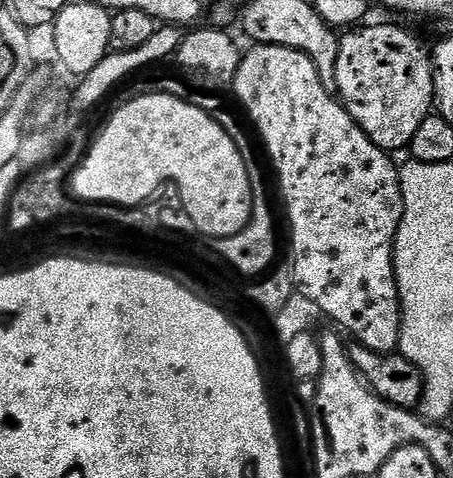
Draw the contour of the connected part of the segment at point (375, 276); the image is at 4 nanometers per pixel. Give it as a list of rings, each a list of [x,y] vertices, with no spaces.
[[[263,43],[251,46],[249,49],[251,51],[249,52],[247,50],[245,54],[243,54],[240,65],[236,69],[236,77],[234,78],[234,82],[232,84],[232,92],[234,91],[235,97],[238,98],[244,106],[246,106],[246,111],[248,114],[250,114],[251,119],[249,119],[249,122],[251,124],[254,122],[255,125],[258,126],[259,132],[257,131],[257,134],[260,136],[260,139],[260,134],[262,134],[262,139],[264,142],[266,142],[266,151],[268,154],[270,154],[270,159],[272,162],[274,162],[275,169],[278,170],[278,183],[280,186],[282,186],[282,195],[284,198],[286,198],[286,215],[288,218],[290,218],[290,241],[288,241],[288,247],[292,252],[292,256],[294,256],[294,258],[297,260],[295,271],[292,274],[292,279],[298,282],[298,284],[296,284],[297,290],[303,290],[307,292],[309,296],[313,296],[313,301],[316,301],[319,307],[325,307],[326,311],[328,312],[328,317],[331,319],[331,321],[337,324],[337,326],[341,328],[341,330],[345,332],[345,334],[349,336],[351,340],[354,338],[353,342],[357,344],[357,346],[367,347],[368,349],[372,349],[381,355],[388,355],[397,352],[398,342],[400,341],[400,329],[402,328],[402,302],[398,296],[398,282],[394,276],[394,238],[396,237],[398,226],[402,220],[402,180],[400,178],[399,168],[397,166],[394,168],[394,163],[392,160],[390,160],[393,158],[391,158],[387,152],[383,151],[381,147],[376,146],[376,144],[362,132],[357,121],[347,113],[341,102],[339,102],[339,100],[335,98],[333,94],[331,94],[328,88],[323,85],[323,83],[320,81],[320,73],[316,73],[316,65],[312,65],[312,61],[306,56],[306,54],[304,54],[302,51],[297,51],[296,49],[288,49],[287,47],[281,47],[280,45],[264,45]]]

